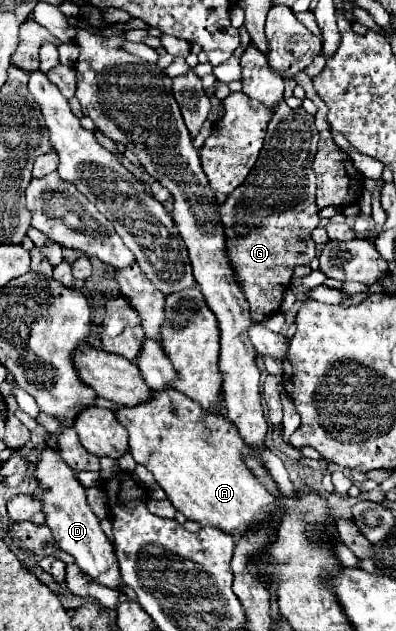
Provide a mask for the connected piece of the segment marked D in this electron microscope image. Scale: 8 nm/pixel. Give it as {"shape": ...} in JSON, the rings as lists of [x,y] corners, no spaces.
{"shape":[[[45,446],[43,452],[39,454],[39,462],[35,466],[35,480],[39,482],[39,488],[43,490],[41,502],[43,502],[43,512],[45,512],[45,524],[53,532],[57,546],[63,552],[71,554],[75,558],[75,564],[87,576],[91,576],[93,582],[123,592],[125,584],[121,580],[113,542],[101,530],[99,518],[93,514],[91,506],[85,500],[85,488],[77,480],[75,470],[69,464],[65,464],[65,460],[59,456],[57,446]]]}

